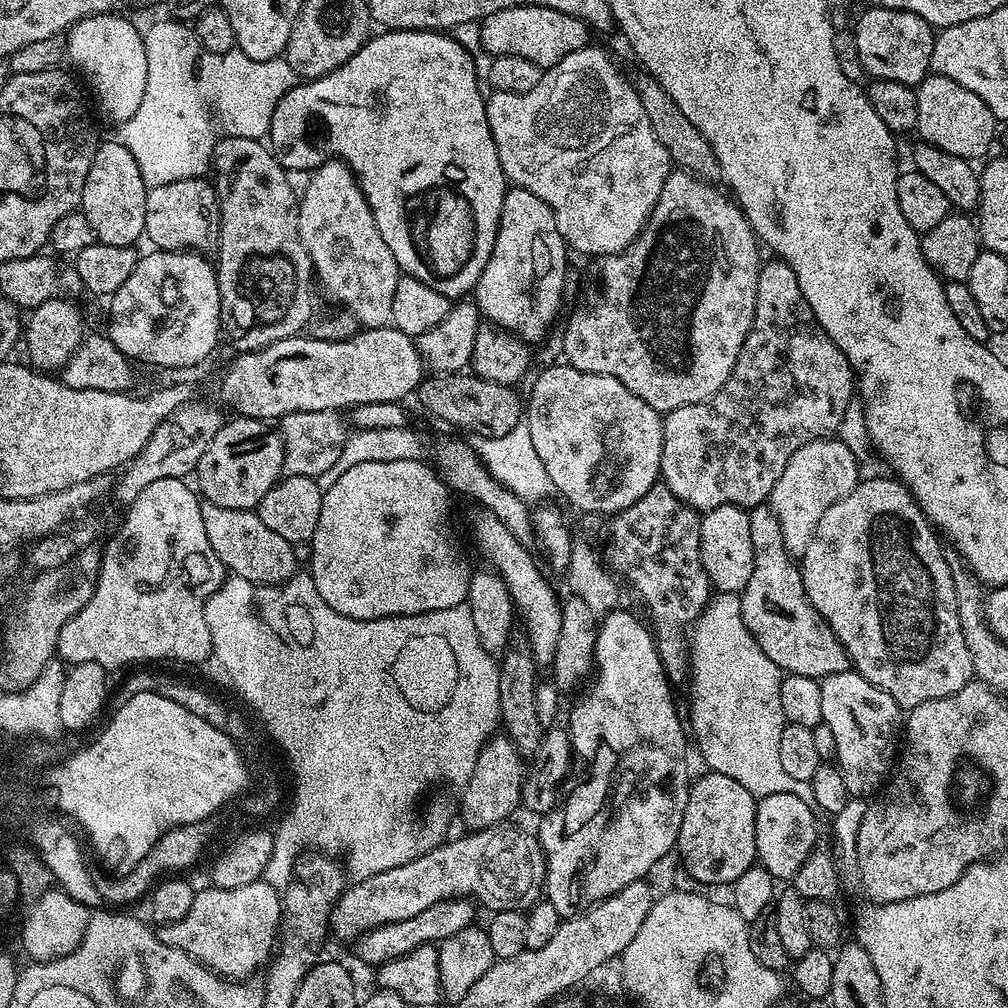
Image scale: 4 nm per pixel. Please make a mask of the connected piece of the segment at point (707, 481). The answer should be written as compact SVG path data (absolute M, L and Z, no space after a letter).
M772 258L772 261L761 263L758 274L758 298L754 306L754 322L746 334L746 342L738 354L738 362L734 362L734 370L730 378L718 390L716 395L702 404L691 404L682 406L678 410L667 413L663 417L664 421L664 449L662 450L662 462L660 463L660 474L662 482L683 504L688 504L701 514L708 513L718 506L732 504L734 507L751 510L758 504L763 504L769 499L774 490L775 483L782 476L790 458L794 457L796 451L812 443L815 440L826 440L836 436L836 431L842 416L846 411L846 406L854 397L854 373L846 354L834 346L834 342L822 330L822 326L814 318L806 298L802 298L802 286L798 286L798 278L794 278L794 270L790 270L787 262L779 258Z

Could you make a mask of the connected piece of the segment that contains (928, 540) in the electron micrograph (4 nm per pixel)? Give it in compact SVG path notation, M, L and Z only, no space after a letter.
M861 479L845 497L834 502L826 510L819 519L818 528L814 530L814 536L803 554L802 571L804 573L804 592L808 596L809 602L814 606L814 610L818 610L818 614L822 614L822 618L830 626L830 630L834 630L834 634L842 642L842 646L848 652L851 667L866 677L874 686L878 686L883 692L890 694L890 698L894 698L894 702L901 710L911 710L922 702L946 698L950 694L962 690L962 686L966 686L973 679L973 674L970 650L966 650L966 642L962 638L962 626L958 622L952 567L948 565L944 557L945 549L940 548L941 537L938 535L937 529L928 523L927 516L916 504L916 499L907 487L901 484L899 479L891 479Z

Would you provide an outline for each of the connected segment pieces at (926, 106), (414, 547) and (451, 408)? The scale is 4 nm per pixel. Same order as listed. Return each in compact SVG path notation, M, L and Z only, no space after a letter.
M929 74L925 76L924 81L915 85L917 96L918 118L914 129L915 135L920 135L919 139L925 144L932 144L938 150L946 150L946 154L954 154L958 158L972 162L975 156L989 155L988 147L996 140L996 127L998 121L996 115L990 110L990 106L986 106L986 102L982 102L982 98L978 98L978 94L974 94L970 90L966 90L966 86L958 86L958 82L954 82L945 76L937 76Z
M423 459L358 462L358 466L350 466L350 470L346 470L342 474L342 478L338 478L338 482L334 482L334 486L323 489L322 514L318 514L318 526L310 541L310 547L312 547L310 575L314 586L318 586L318 594L322 594L322 602L326 602L326 606L330 606L330 610L338 610L338 614L355 620L381 620L387 616L417 616L434 610L450 610L461 607L467 601L470 567L468 568L463 554L456 549L456 544L452 541L451 498L453 499L453 497L439 471L432 466L427 468L424 463Z
M470 372L432 374L420 381L416 399L438 419L458 428L476 430L476 436L504 437L524 414L523 399L509 385L492 383Z

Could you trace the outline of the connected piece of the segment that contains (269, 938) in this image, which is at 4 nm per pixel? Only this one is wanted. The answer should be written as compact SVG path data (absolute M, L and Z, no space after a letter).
M263 878L250 882L250 886L207 887L197 891L190 910L186 910L178 922L159 925L155 929L155 939L193 956L199 964L221 978L233 982L247 981L251 972L260 967L261 971L274 955L282 932L281 893Z

